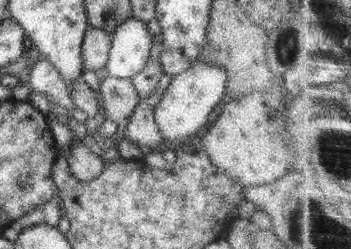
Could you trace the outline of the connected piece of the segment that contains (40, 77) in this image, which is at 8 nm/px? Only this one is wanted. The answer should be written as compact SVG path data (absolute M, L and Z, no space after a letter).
M40 58L33 66L33 70L30 72L29 85L35 94L39 93L49 96L49 99L53 98L57 104L63 106L69 112L75 107L70 98L70 90L61 74L47 58Z

